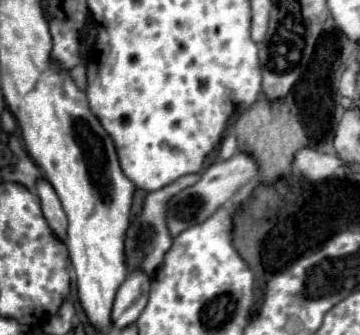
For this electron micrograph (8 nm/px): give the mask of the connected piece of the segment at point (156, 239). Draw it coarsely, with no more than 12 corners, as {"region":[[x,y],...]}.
{"region":[[185,175],[147,195],[125,241],[129,269],[153,275],[171,245],[169,197],[197,183]]}

